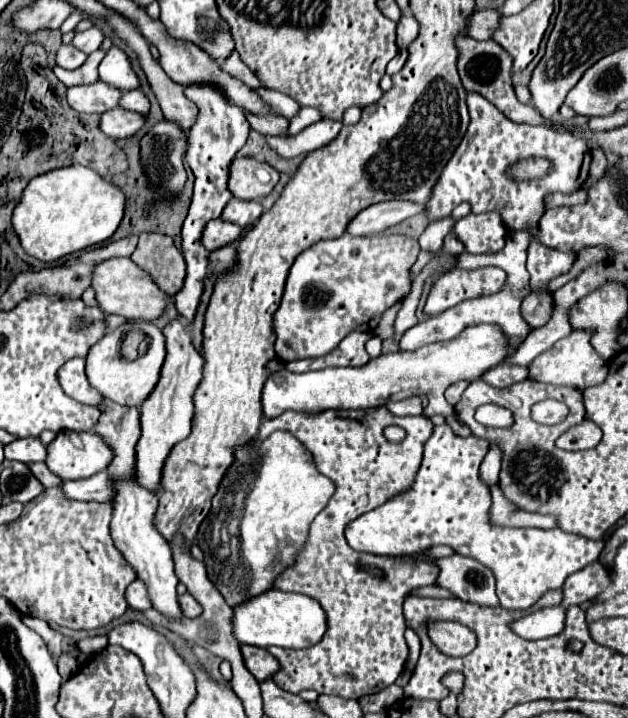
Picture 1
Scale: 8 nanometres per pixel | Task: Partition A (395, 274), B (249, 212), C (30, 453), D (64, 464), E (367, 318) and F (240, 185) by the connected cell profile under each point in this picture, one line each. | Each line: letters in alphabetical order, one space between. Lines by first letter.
A E
B
C
D
F

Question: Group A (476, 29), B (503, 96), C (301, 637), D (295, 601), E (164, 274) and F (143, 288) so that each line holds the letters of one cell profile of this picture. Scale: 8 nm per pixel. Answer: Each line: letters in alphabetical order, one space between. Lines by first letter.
A
B
C D
E
F

